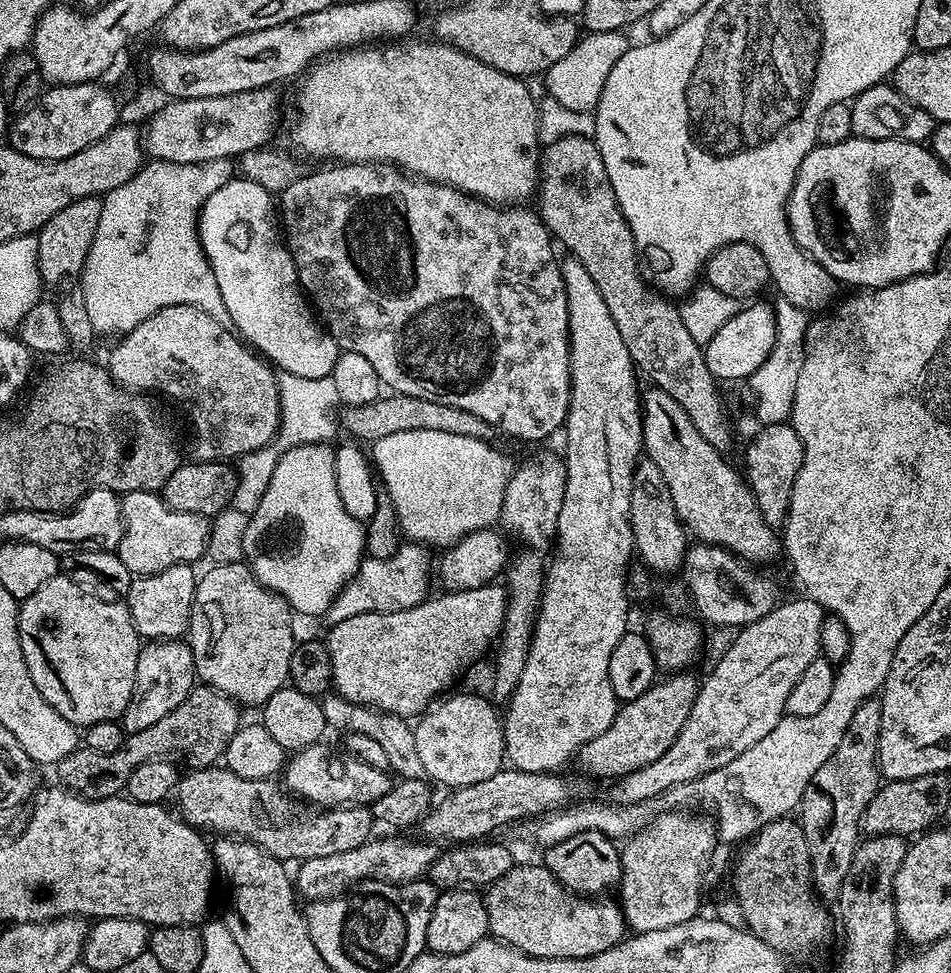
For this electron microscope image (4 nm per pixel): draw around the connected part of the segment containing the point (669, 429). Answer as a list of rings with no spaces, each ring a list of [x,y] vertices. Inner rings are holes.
[[[652,386],[649,389],[649,392],[643,393],[640,409],[644,452],[647,459],[652,460],[654,466],[658,466],[658,470],[662,470],[662,478],[666,478],[666,486],[670,486],[670,498],[674,498],[674,510],[685,529],[699,543],[717,544],[719,548],[726,548],[750,562],[768,566],[776,555],[781,555],[782,540],[777,529],[771,528],[762,518],[754,502],[754,494],[748,488],[747,479],[738,471],[737,465],[735,468],[734,465],[724,461],[725,453],[710,446],[709,442],[698,434],[697,427],[687,417],[686,411],[678,402],[668,397],[658,387]]]

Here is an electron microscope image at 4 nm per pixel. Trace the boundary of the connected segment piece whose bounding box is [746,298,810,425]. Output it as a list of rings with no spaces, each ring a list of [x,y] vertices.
[[[777,299],[776,309],[776,337],[774,338],[774,350],[770,350],[770,358],[754,370],[754,374],[748,377],[746,387],[752,391],[752,404],[756,407],[756,416],[761,425],[783,424],[792,415],[794,406],[794,390],[798,390],[798,374],[802,374],[802,362],[804,361],[804,339],[810,323],[807,311],[794,306],[789,300]]]

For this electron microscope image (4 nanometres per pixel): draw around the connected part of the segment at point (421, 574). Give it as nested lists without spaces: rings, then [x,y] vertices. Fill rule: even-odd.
[[[406,540],[390,558],[365,557],[360,561],[359,570],[347,581],[325,612],[325,621],[333,625],[358,614],[398,612],[426,600],[430,592],[428,584],[432,579],[432,561],[427,552],[423,545]]]

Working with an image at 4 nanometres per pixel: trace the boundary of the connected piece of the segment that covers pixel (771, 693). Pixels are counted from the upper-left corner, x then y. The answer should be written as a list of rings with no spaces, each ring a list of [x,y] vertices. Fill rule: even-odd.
[[[800,596],[798,600],[782,602],[770,614],[764,615],[758,622],[750,623],[740,629],[734,644],[714,663],[707,678],[701,681],[690,717],[686,720],[678,738],[666,753],[633,774],[621,776],[609,788],[609,801],[613,805],[640,804],[642,801],[656,799],[676,785],[691,783],[700,776],[725,768],[738,755],[745,753],[755,742],[760,742],[774,726],[783,719],[787,711],[790,691],[797,685],[810,662],[820,653],[822,622],[826,612],[812,599]]]

